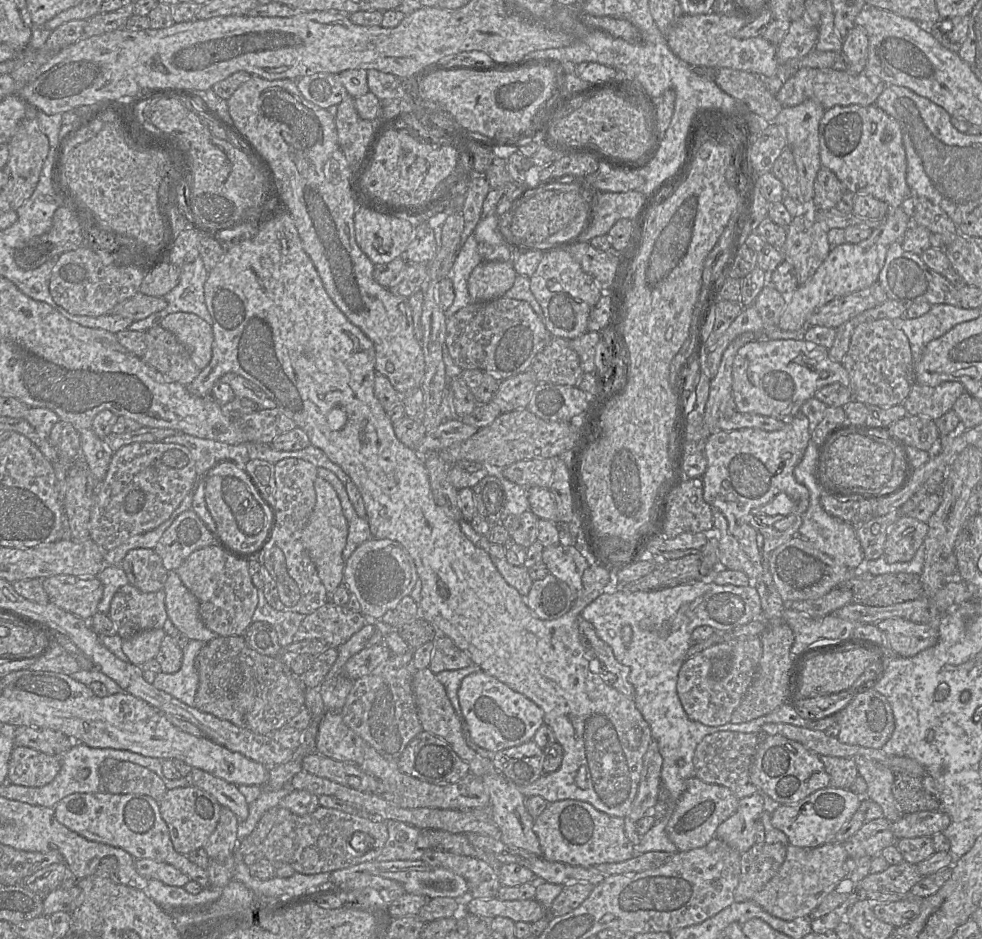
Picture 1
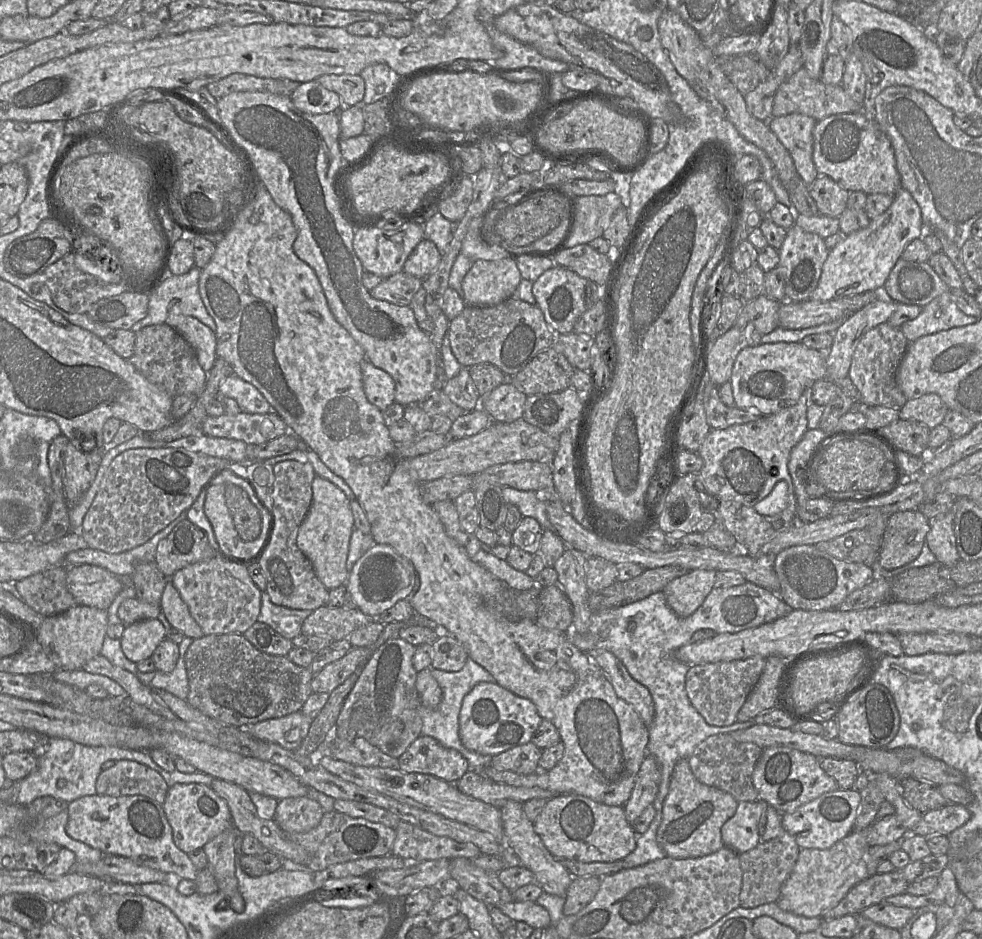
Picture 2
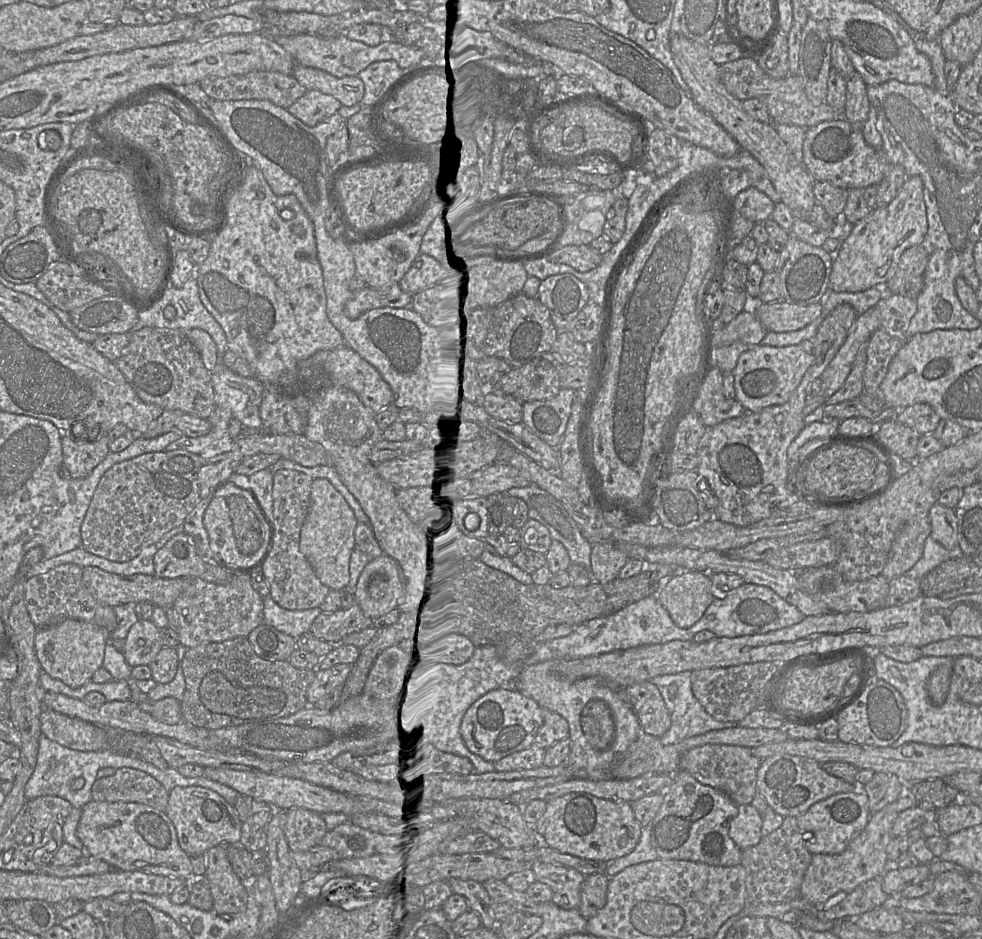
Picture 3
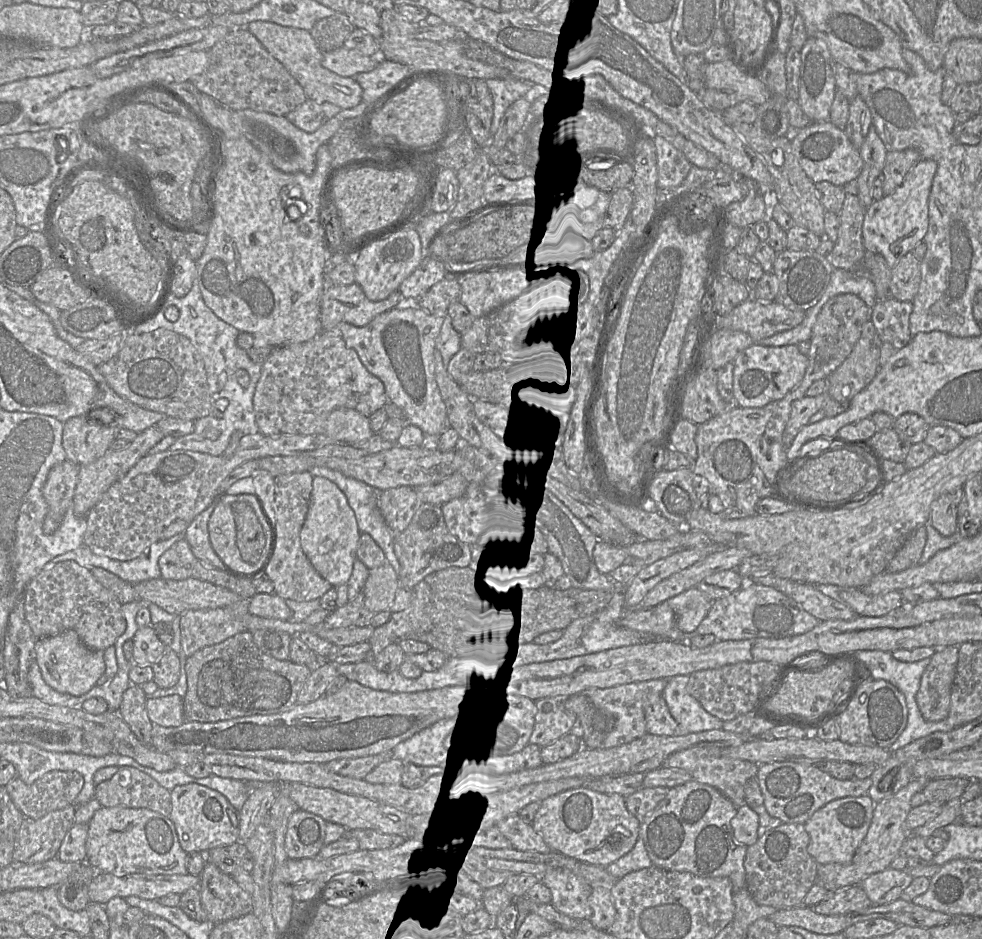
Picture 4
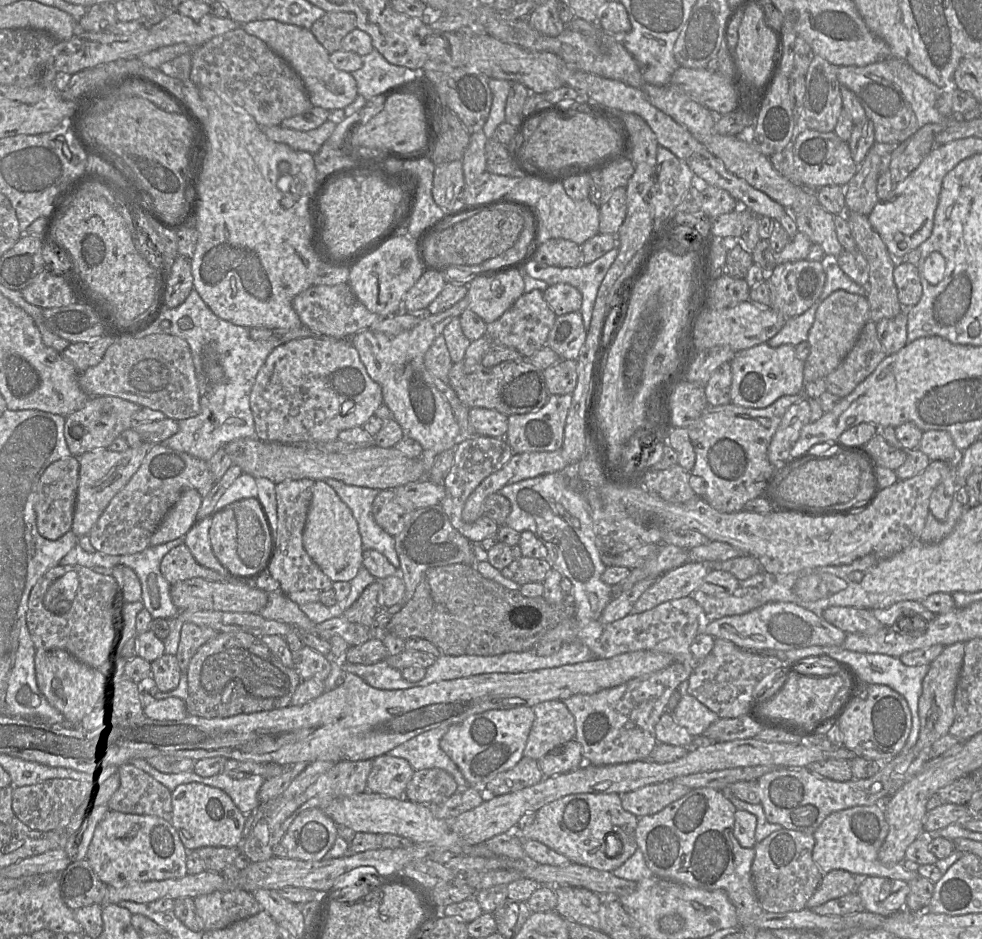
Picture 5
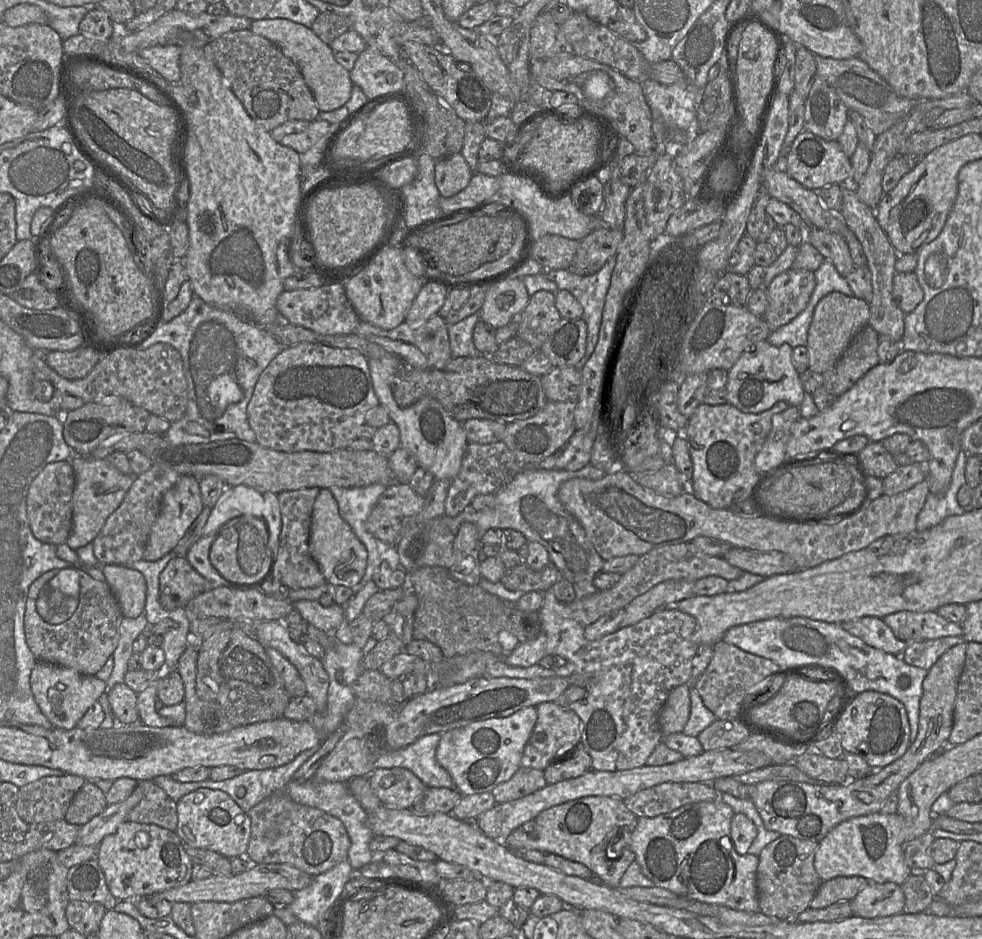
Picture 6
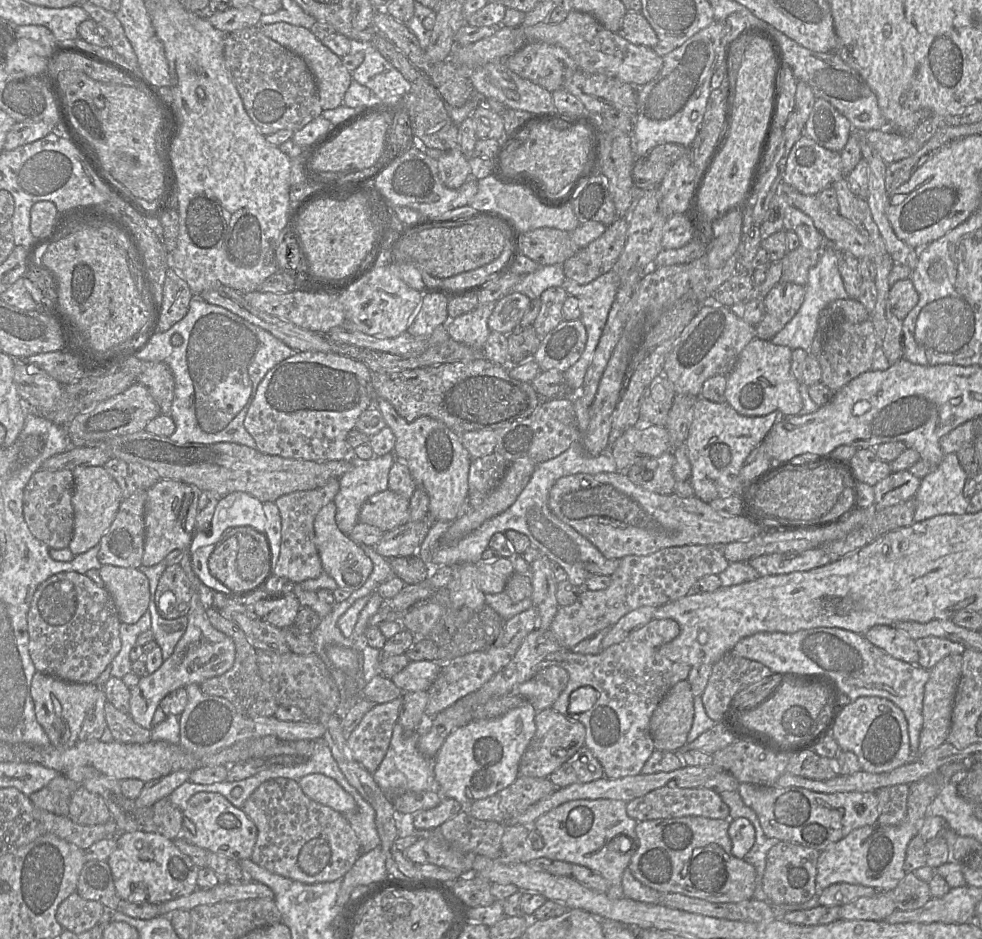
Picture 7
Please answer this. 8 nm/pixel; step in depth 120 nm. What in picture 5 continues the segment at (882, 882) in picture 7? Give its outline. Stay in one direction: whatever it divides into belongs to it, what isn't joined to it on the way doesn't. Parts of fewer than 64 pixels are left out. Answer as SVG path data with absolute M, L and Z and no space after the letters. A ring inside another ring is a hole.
M879 804L872 806L855 806L828 815L813 833L815 845L812 858L822 873L841 869L863 878L868 876L886 877L909 883L919 874L918 871L905 869L902 863L883 864L878 853L888 834L888 824L884 808Z

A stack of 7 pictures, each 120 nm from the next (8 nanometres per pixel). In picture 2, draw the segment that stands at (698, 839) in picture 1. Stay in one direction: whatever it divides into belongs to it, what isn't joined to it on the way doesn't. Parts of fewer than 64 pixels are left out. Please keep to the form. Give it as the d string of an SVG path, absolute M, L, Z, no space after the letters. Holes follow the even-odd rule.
M680 759L670 777L656 834L657 843L672 858L696 858L712 854L724 846L721 827L735 814L737 805L738 801L731 794L697 780L688 759Z

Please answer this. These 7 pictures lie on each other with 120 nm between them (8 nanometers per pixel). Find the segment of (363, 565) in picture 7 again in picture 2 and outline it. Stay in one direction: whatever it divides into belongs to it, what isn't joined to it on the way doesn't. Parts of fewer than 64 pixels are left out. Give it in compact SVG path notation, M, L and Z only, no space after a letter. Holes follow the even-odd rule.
M316 475L312 482L312 503L300 525L297 546L309 559L316 576L328 590L345 585L348 580L346 563L354 528L350 500L335 484Z

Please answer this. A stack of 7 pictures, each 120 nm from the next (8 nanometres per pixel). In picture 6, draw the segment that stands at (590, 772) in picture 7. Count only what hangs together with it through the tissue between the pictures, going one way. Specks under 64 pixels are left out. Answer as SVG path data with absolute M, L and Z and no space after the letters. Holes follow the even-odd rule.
M579 744L569 755L554 761L543 772L547 784L555 784L579 777L591 769L591 756Z

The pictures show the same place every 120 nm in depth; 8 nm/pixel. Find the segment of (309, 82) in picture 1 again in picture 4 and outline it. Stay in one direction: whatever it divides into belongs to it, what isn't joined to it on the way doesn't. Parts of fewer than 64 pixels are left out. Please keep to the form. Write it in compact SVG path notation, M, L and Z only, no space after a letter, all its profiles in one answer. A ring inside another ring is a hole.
M311 99L287 113L285 117L299 129L311 133L336 116L341 108L329 103L317 103Z

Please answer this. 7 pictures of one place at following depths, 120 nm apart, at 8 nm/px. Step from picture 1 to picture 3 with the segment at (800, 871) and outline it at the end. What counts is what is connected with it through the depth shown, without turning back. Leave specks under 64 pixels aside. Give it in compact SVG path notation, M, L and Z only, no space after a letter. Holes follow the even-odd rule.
M886 806L871 814L864 830L856 836L840 854L814 854L808 866L801 887L800 897L815 906L822 906L837 893L850 893L857 886L884 874L884 866L888 860L886 849L893 839L891 830L898 812Z

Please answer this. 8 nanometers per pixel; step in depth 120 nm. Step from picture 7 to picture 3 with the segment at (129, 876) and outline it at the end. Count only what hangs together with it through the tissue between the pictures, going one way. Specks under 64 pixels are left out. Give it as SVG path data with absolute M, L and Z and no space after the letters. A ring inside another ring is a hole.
M92 800L81 808L76 835L84 845L84 851L121 871L141 871L169 877L190 879L190 856L178 843L175 827L165 812L141 803L105 802Z

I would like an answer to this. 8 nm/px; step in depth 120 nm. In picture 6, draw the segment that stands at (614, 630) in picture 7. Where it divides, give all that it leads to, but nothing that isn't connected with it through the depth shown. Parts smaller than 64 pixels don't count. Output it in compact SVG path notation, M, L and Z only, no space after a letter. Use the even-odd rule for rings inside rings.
M666 580L655 585L627 605L619 628L634 625L655 612L664 610L668 603L692 597L694 595L694 582Z

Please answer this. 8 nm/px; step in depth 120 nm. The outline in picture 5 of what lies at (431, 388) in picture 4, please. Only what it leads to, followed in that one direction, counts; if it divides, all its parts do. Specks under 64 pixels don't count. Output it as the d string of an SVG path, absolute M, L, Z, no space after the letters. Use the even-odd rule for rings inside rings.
M465 297L449 309L429 315L414 328L396 336L366 329L349 338L358 350L368 375L381 386L383 403L393 413L403 435L417 441L423 450L431 449L437 454L455 449L462 436L451 406L436 388L425 367L424 356L434 340L443 333L444 328L468 306L469 302Z

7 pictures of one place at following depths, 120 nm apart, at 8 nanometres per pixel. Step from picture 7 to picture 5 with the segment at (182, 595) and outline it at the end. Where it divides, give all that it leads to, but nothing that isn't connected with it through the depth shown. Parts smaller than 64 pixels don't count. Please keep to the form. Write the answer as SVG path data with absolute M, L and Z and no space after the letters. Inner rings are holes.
M185 543L170 550L160 563L160 572L170 585L191 578L212 582L230 582L225 575L200 565Z

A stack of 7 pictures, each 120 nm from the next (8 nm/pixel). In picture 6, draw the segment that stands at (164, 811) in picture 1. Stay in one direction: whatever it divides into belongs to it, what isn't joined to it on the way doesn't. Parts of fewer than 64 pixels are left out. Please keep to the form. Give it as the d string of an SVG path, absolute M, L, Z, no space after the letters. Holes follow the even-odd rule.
M199 788L176 802L177 827L175 833L185 846L208 849L226 858L244 857L250 839L250 818L225 792Z

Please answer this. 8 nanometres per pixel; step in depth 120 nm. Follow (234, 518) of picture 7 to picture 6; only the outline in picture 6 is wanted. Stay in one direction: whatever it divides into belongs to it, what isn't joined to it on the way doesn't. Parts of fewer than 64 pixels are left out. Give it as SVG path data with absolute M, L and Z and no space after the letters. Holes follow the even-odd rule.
M246 485L226 486L204 526L201 536L217 533L235 517L252 515L263 519L263 494Z

